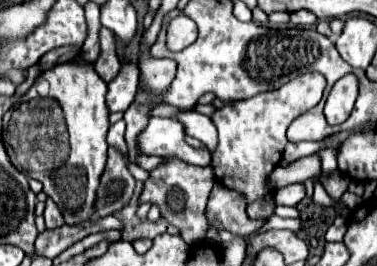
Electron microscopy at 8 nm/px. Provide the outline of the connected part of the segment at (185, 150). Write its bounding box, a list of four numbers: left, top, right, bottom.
[138,117,210,167]

